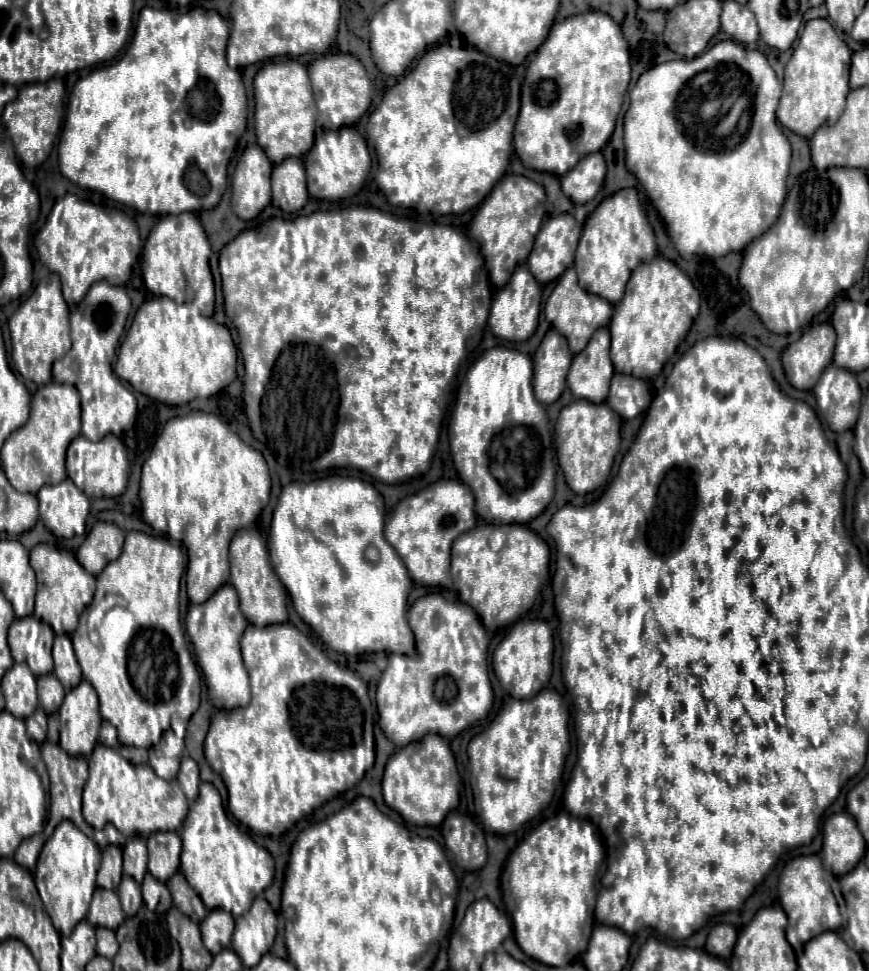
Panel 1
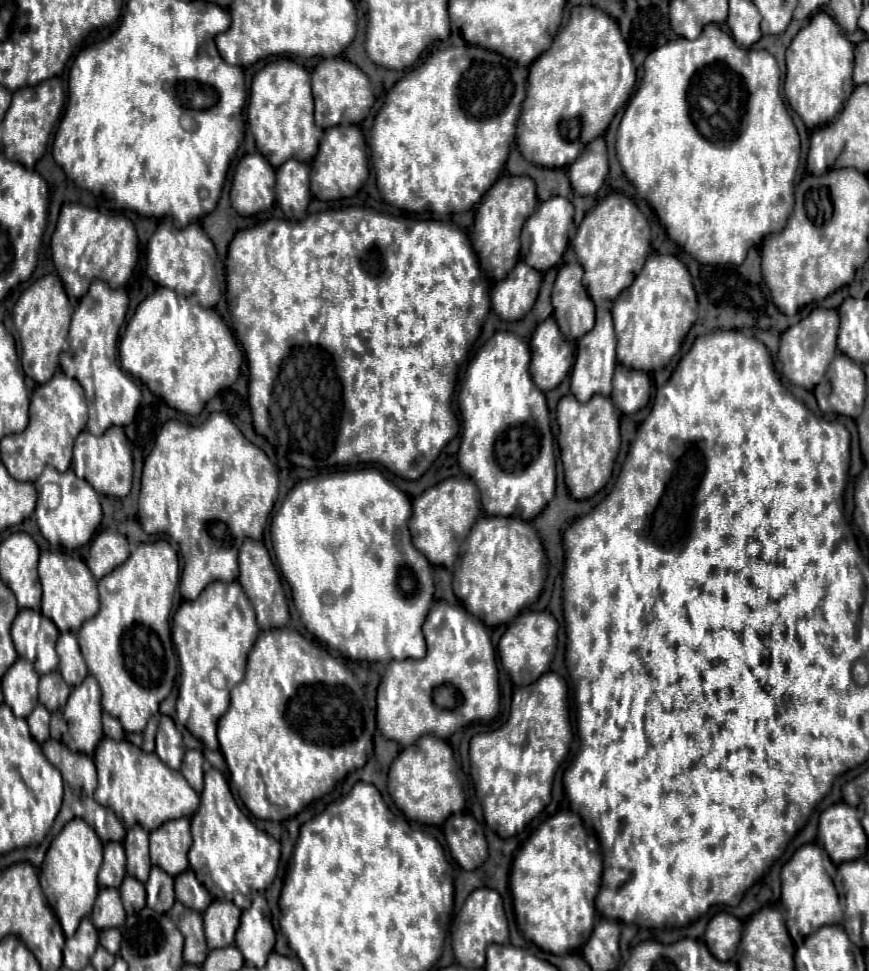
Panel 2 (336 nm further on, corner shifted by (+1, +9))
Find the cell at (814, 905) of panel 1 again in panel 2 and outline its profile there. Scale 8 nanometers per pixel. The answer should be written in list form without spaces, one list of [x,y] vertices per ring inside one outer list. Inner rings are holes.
[[[802,845],[794,857],[782,867],[781,903],[785,914],[786,925],[790,937],[796,945],[804,943],[804,935],[814,933],[822,925],[836,925],[842,923],[844,911],[840,907],[839,895],[834,889],[830,875],[822,867],[822,847],[820,845]]]

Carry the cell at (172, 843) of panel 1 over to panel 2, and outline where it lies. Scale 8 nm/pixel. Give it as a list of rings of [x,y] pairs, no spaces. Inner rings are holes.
[[[180,817],[168,821],[150,833],[150,859],[172,877],[188,869],[188,849],[192,845],[190,819]]]

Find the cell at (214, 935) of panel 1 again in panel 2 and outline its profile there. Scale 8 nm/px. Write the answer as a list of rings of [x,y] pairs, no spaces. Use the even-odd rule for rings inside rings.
[[[214,901],[204,913],[204,931],[208,949],[234,945],[234,933],[240,925],[242,911],[230,901]]]

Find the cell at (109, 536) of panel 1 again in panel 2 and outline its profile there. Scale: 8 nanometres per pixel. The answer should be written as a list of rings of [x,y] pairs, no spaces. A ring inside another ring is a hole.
[[[100,531],[92,545],[90,545],[90,557],[88,557],[88,567],[94,573],[96,579],[102,579],[106,573],[114,571],[122,561],[130,557],[130,543],[124,535],[116,531]]]

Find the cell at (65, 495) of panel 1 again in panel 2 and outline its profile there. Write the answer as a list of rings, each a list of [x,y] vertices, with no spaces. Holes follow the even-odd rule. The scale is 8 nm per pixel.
[[[46,467],[36,481],[36,488],[39,491],[36,503],[37,525],[50,545],[78,549],[92,541],[102,521],[102,507],[98,493],[88,481],[78,479],[72,469],[58,473],[54,467]]]

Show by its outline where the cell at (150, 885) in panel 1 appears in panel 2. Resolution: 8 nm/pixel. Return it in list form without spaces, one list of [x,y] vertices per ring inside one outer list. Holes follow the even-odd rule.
[[[152,867],[150,879],[146,881],[146,905],[156,913],[168,913],[174,905],[174,879],[158,867]]]

